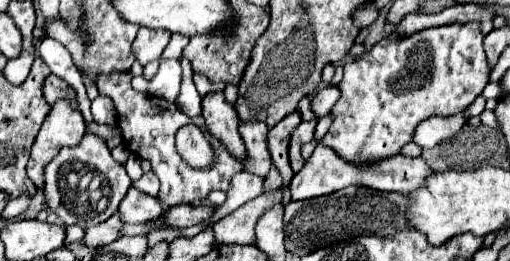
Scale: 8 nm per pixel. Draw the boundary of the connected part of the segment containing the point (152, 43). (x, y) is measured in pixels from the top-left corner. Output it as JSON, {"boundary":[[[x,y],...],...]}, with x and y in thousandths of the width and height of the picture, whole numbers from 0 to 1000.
{"boundary":[[[275,103],[263,165],[259,165],[259,203],[263,218],[286,249],[294,234],[306,234],[314,226],[322,180],[329,172],[333,157],[333,119],[298,119],[290,103]]]}

